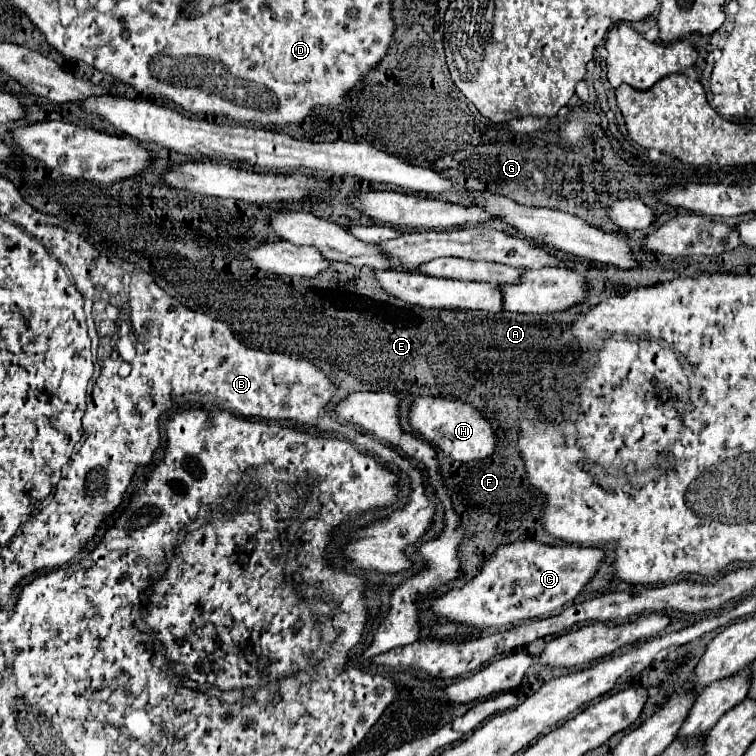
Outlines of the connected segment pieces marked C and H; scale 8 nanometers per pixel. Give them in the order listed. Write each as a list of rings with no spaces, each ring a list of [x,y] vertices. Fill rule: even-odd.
[[[532,540],[514,542],[498,548],[484,562],[480,574],[474,580],[462,588],[454,588],[444,596],[434,598],[432,610],[436,616],[446,616],[448,620],[470,624],[480,630],[540,618],[576,598],[582,588],[596,576],[604,556],[606,554],[600,548],[574,544],[550,546]]]
[[[416,398],[408,416],[412,428],[420,432],[424,440],[438,446],[444,454],[458,462],[468,460],[484,460],[494,454],[498,436],[492,430],[490,418],[478,410],[474,404],[460,402],[460,400],[448,400],[448,398]]]

